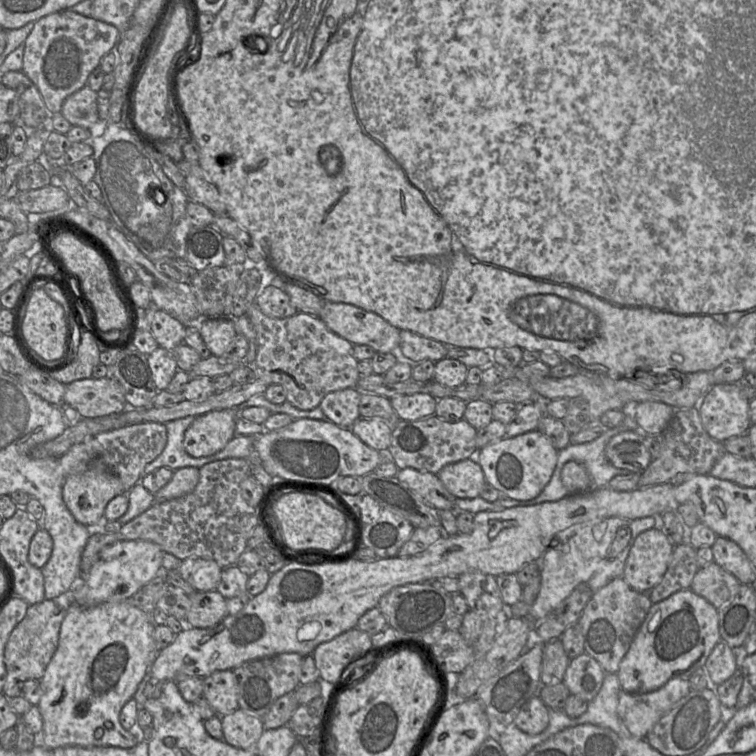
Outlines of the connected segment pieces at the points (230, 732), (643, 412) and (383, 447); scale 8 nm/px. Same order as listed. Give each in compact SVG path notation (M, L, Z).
M237 708L221 717L224 741L236 748L248 749L265 730L262 719Z
M653 400L625 405L621 410L634 418L644 434L663 433L675 412L667 403Z
M360 417L350 429L369 447L380 452L387 452L391 442L393 426L383 418Z

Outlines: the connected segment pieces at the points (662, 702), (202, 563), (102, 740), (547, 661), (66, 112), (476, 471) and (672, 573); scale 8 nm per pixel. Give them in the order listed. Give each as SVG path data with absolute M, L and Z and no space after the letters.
M673 678L657 690L632 694L620 690L617 713L631 735L646 738L654 725L691 691L688 679Z
M189 557L182 560L178 572L196 591L206 592L216 590L222 570L214 560Z
M131 599L103 602L91 607L67 605L57 650L40 679L43 694L38 708L43 718L43 730L38 736L38 743L47 748L134 747L141 739L135 734L135 728L125 729L119 717L121 709L134 697L159 652L154 639L155 626L152 615L134 606Z
M560 639L544 644L540 680L542 685L563 681L571 659L566 654Z
M88 85L68 96L60 113L72 126L91 131L99 130L102 126L97 110L97 92Z
M475 457L446 465L437 476L456 499L480 497L486 484L483 470Z
M686 543L675 545L663 579L648 592L650 601L655 604L678 591L690 589L698 570L697 549Z

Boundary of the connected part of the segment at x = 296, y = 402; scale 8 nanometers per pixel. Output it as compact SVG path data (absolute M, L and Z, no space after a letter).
M255 302L246 316L257 335L253 363L256 379L267 385L281 385L286 390L286 401L294 407L312 410L327 394L356 387L360 374L359 361L352 353L354 345L332 332L319 317L297 312L283 319L272 318L264 315Z

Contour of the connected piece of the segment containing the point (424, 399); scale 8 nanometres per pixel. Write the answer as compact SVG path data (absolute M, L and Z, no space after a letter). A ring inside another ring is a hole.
M428 393L395 396L390 403L401 420L414 421L435 414L437 399Z

